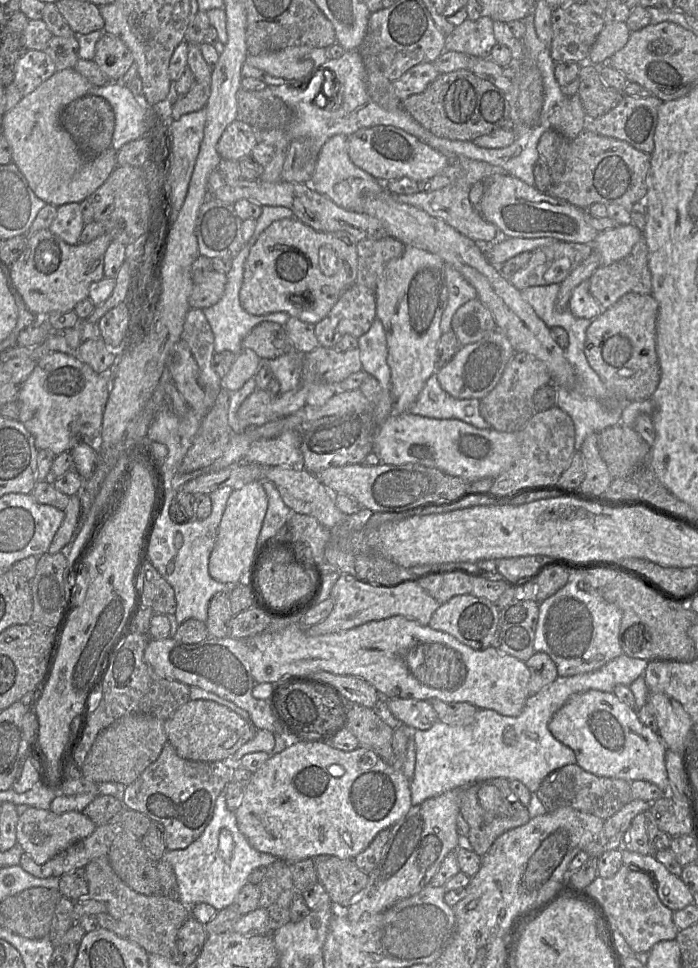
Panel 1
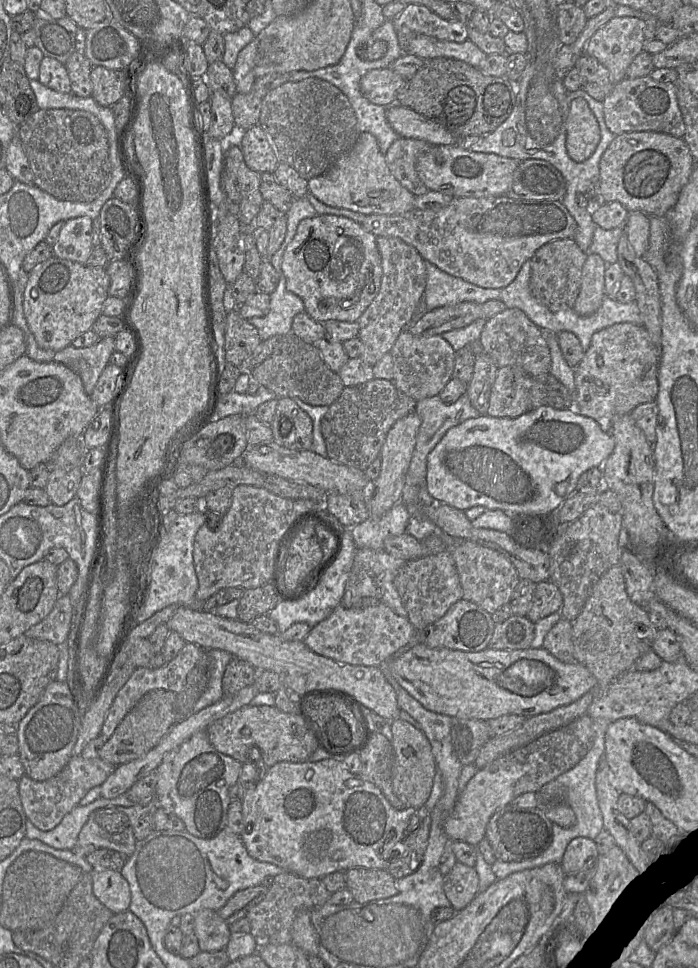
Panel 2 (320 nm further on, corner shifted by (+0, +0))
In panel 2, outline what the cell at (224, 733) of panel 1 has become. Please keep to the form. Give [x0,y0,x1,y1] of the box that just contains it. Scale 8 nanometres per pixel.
[205,705,320,767]

